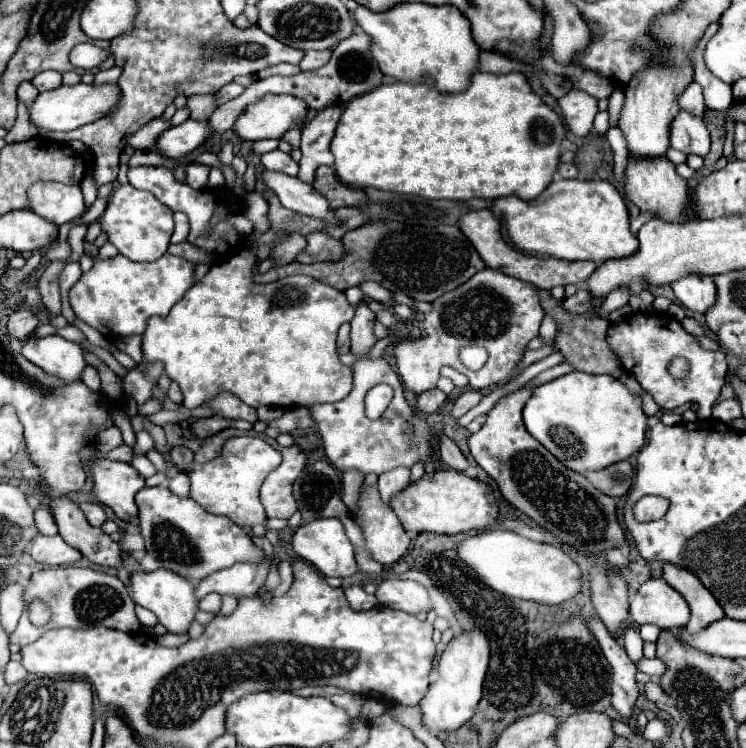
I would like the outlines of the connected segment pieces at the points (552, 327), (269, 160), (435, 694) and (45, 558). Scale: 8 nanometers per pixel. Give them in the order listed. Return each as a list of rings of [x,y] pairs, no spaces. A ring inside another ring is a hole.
[[[543,318],[543,324],[541,324],[541,336],[545,338],[545,346],[553,342],[557,334],[557,322],[553,318]]]
[[[273,150],[273,152],[263,154],[261,156],[261,162],[263,162],[265,170],[283,172],[283,174],[289,174],[289,176],[297,176],[297,170],[299,170],[297,162],[289,154],[285,154],[281,150]]]
[[[479,628],[465,630],[449,642],[447,650],[439,658],[439,680],[431,684],[429,692],[419,702],[421,712],[423,712],[423,724],[427,726],[427,730],[433,730],[433,732],[455,730],[473,716],[475,706],[481,700],[489,656],[491,656],[489,640],[485,632]]]
[[[59,534],[33,538],[29,552],[35,562],[45,566],[69,566],[81,560],[81,552],[77,552],[77,548],[71,548]]]

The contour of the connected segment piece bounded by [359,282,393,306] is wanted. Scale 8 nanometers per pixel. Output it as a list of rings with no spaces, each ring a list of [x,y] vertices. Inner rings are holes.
[[[361,282],[359,288],[361,288],[361,292],[363,292],[367,298],[377,300],[377,302],[387,304],[387,306],[393,306],[393,300],[391,300],[389,290],[385,290],[381,284],[377,284],[377,282]]]

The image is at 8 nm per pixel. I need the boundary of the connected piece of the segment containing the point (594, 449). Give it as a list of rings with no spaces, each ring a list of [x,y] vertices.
[[[579,370],[537,386],[523,408],[523,422],[527,432],[561,464],[581,474],[637,454],[645,446],[647,432],[647,416],[637,394],[617,378],[593,376]]]

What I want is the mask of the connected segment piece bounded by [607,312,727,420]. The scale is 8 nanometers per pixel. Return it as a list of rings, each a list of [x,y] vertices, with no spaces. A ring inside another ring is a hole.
[[[653,312],[653,314],[631,314],[629,318],[611,324],[607,330],[607,342],[611,350],[621,358],[623,366],[639,380],[641,388],[651,392],[655,402],[665,410],[675,410],[683,406],[685,402],[697,402],[699,404],[699,418],[707,420],[711,418],[711,408],[715,400],[719,398],[719,392],[725,384],[727,374],[727,362],[723,352],[709,352],[703,350],[697,340],[687,334],[675,318],[669,314]],[[683,356],[691,362],[689,376],[683,380],[675,380],[667,372],[667,364],[671,358]]]

